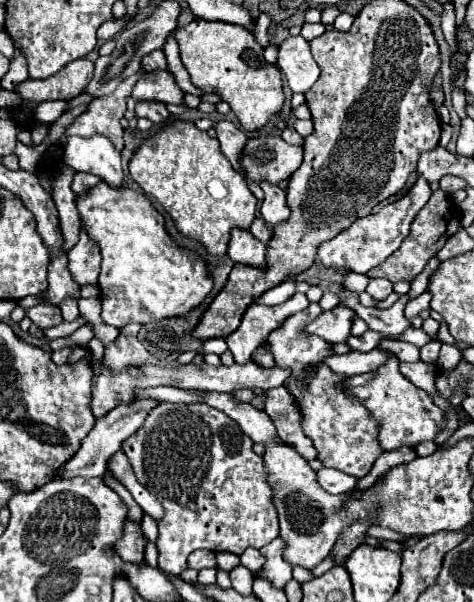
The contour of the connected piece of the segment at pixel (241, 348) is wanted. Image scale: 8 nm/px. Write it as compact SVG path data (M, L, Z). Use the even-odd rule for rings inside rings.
M295 293L291 299L275 307L257 305L257 303L249 305L249 309L243 313L239 329L233 331L229 337L225 337L235 361L247 363L251 359L253 349L259 347L273 329L277 329L293 313L307 309L307 305L309 301L305 293Z

